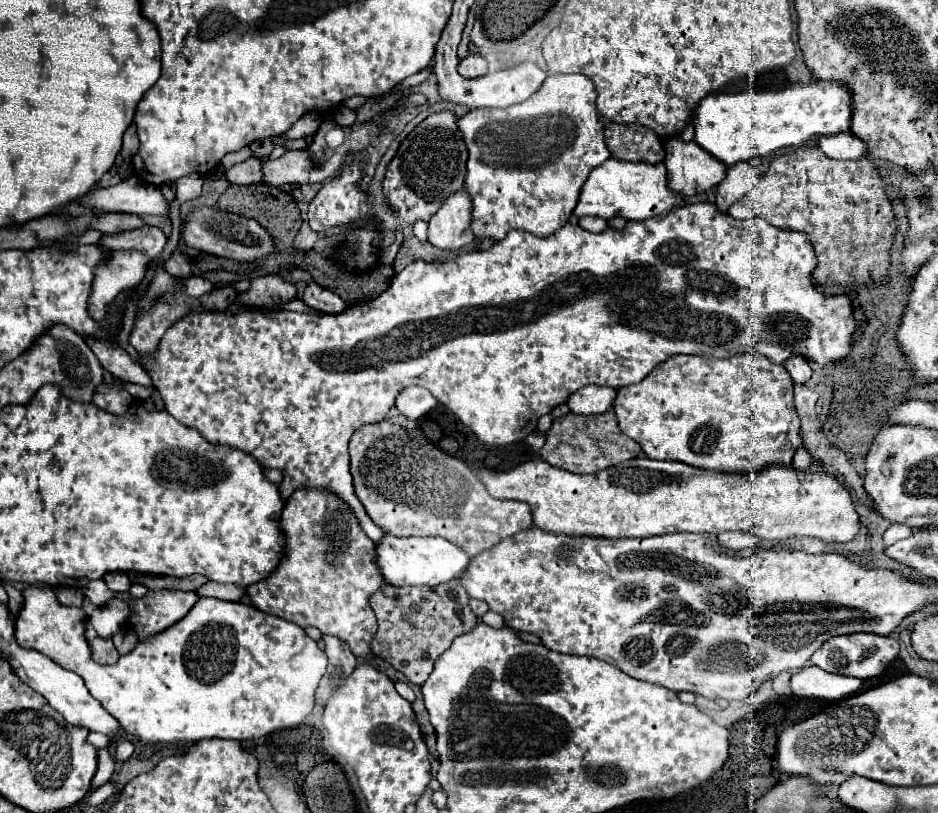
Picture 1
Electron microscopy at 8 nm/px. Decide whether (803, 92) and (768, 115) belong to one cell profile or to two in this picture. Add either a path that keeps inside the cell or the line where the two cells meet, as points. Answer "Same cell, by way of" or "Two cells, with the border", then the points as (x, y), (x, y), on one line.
Same cell, by way of (777, 120)

